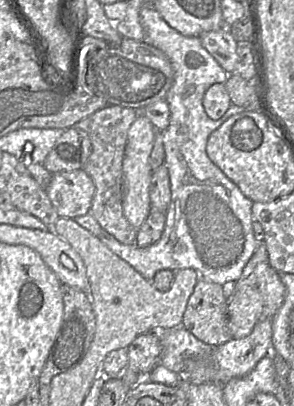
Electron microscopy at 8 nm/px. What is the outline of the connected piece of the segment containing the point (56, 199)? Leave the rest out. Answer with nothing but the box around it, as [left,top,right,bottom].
[46,168,95,219]

